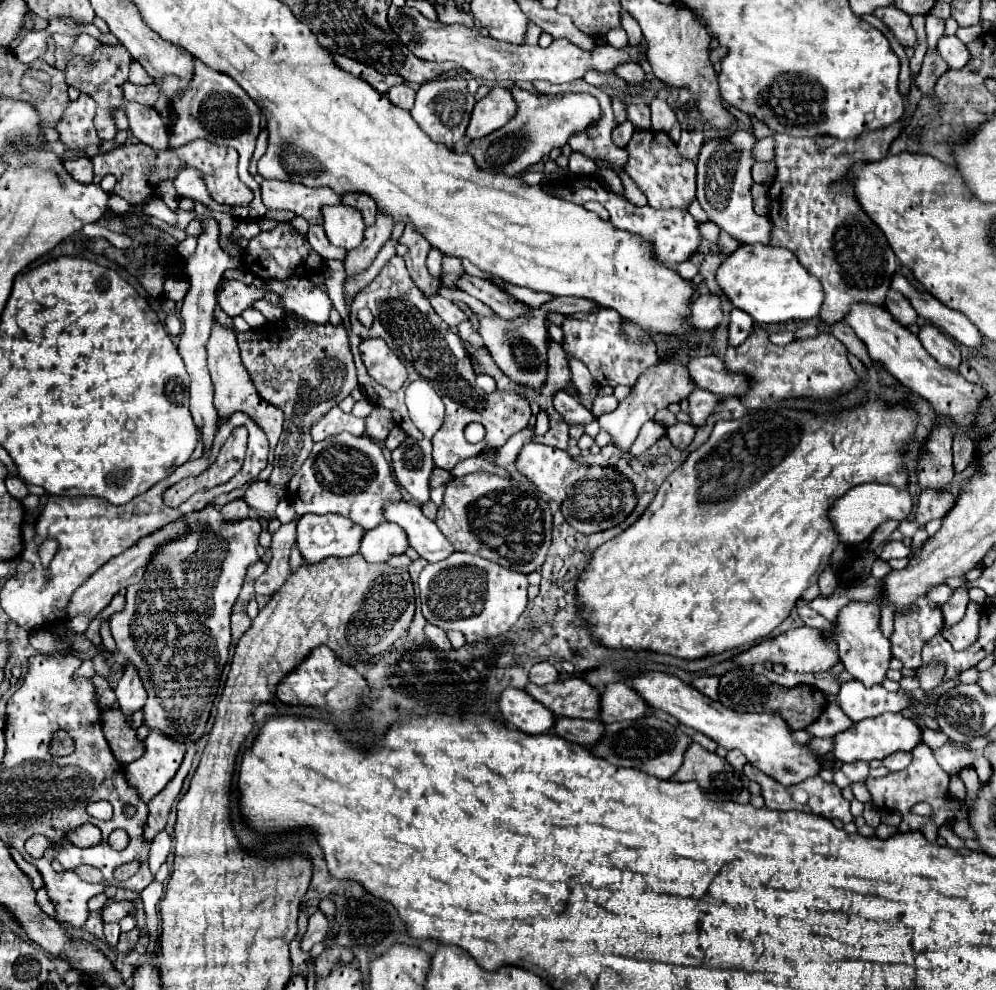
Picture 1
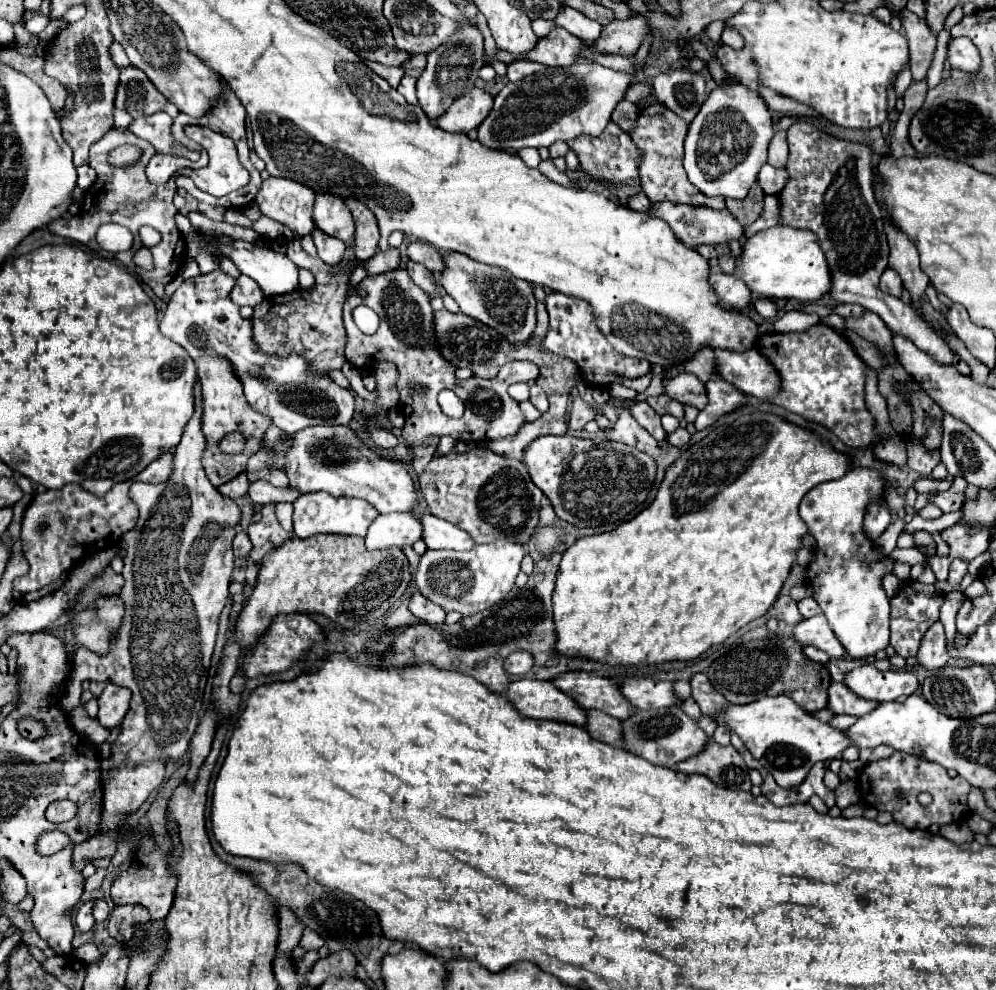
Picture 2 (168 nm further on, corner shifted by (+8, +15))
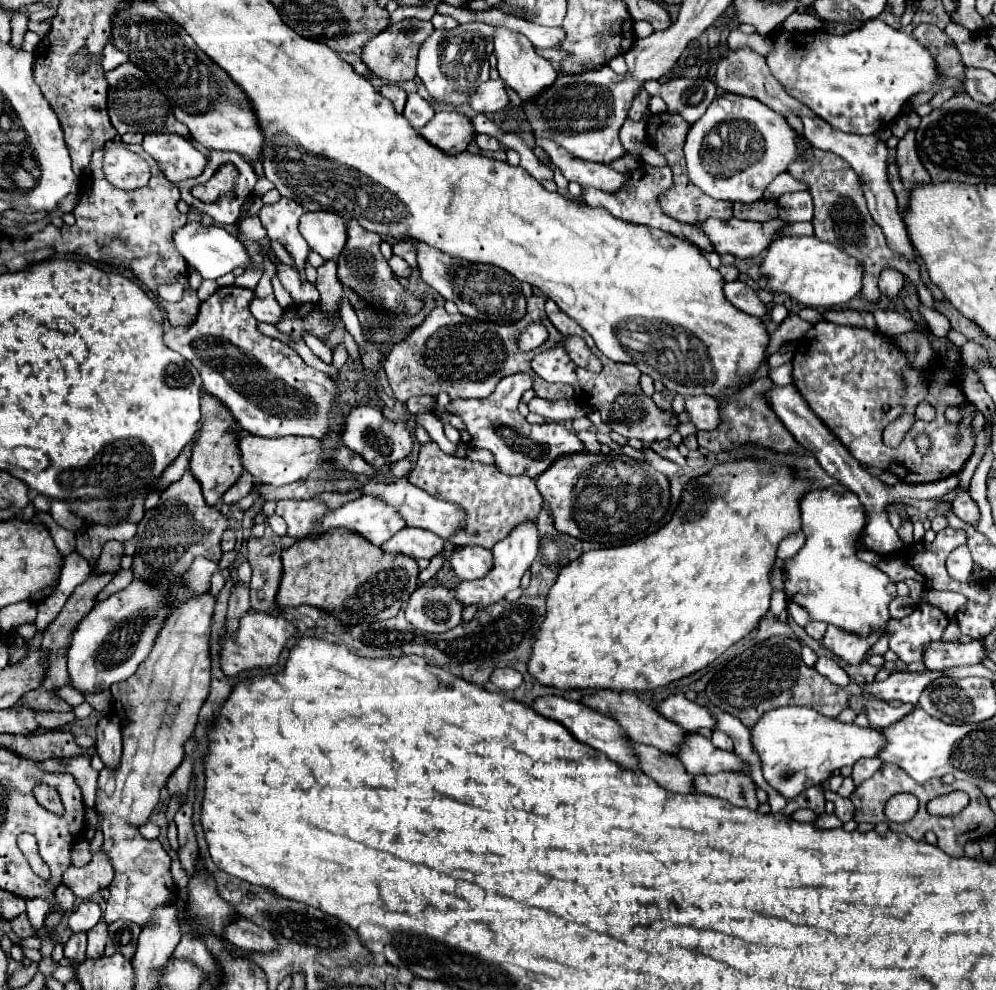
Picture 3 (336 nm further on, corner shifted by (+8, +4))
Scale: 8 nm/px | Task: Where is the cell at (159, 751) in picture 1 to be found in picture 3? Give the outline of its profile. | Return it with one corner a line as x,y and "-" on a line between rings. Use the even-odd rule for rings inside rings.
98,851
88,865
80,869
70,867
66,875
62,875
62,885
66,885
78,899
92,899
102,887
108,887
114,877
112,865
106,859
108,857

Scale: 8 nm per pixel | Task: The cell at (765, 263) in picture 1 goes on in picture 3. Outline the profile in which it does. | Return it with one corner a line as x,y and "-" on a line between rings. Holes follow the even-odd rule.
786,235
778,237
768,247
764,263
762,263
762,273
768,277
768,285
774,293
786,293
786,295
794,297
800,305
814,307
814,309
848,303
850,299
854,299
860,293
862,279
864,279
862,263
858,263
858,259
846,255
840,247
834,247
832,243
820,241
816,237
786,237

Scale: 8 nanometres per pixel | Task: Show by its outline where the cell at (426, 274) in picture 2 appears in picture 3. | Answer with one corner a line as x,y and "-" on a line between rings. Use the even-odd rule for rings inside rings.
392,257
390,261
390,267
392,267
392,271
396,273
396,277
410,277
410,267
408,267
408,263
404,261
404,259
400,259
400,257

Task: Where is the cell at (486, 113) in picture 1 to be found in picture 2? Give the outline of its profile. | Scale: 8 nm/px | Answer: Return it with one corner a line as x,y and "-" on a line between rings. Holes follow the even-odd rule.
472,88
468,94
460,96
442,118
438,118
438,126
446,132
470,132
478,128
482,120
490,114
494,104
492,94
482,88

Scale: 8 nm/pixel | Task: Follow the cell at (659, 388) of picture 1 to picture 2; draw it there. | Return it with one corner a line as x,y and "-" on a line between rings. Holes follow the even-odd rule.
682,372
674,378
664,378
662,382
664,386
664,392
682,402
682,404
692,404
694,408
702,408
706,404
706,394
704,394
704,384
694,376
694,374
688,374
688,372

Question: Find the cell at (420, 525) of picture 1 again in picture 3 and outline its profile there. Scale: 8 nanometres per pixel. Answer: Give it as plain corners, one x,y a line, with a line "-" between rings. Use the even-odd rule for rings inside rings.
460,547
454,549
448,559
460,579
482,579
490,573
492,551
482,547

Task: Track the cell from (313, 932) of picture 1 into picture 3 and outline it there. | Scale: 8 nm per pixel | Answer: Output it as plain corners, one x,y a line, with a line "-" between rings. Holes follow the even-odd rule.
238,917
228,927
224,927
222,935
226,937
230,945
246,949
246,951
274,951
276,949
276,941
268,931
264,931
262,927
242,917

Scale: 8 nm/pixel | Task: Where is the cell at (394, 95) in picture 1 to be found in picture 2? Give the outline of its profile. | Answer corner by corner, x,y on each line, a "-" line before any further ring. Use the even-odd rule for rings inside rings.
404,74
404,78
402,78
402,82
400,82
400,86
396,88
404,98
406,98
406,102
408,104
418,104
418,100
416,100
416,90
414,90
414,86
416,86
416,78
412,78
412,76
408,76
408,74

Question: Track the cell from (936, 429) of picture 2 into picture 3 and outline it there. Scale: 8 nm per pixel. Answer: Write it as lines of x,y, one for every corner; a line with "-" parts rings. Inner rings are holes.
820,321
820,341
802,341
798,345
792,375
796,389
802,393
810,409
842,441
854,459
864,465
890,471
898,475
902,483
932,483
960,473
974,451
970,423
950,423
944,417
946,407
970,407
972,403
960,385
960,361
948,361
946,357
936,355
930,367
920,371
906,363
904,351
898,349
898,345
894,345
894,341
890,341
882,331
838,327
836,323
-
902,375
906,377
906,385
902,383
-
924,399
936,409
936,419
930,423
914,421
898,447
886,447
882,441
884,427
902,413
914,415
916,405
-
884,405
890,405
896,411
884,411
-
918,433
926,433
932,439
932,451
924,457
914,445
914,437

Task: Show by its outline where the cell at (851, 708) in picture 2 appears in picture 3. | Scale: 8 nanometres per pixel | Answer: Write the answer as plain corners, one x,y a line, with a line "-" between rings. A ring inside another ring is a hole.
866,695
850,699
850,707
856,709
858,713
862,711
862,705
866,707
866,715
870,719
870,727
876,727
876,729
884,729
884,727
890,727
892,723
898,723
900,719
904,719
916,707
916,705
910,705
910,703
900,705
900,707
892,707
888,703
882,703
880,699
874,701
874,699
866,697

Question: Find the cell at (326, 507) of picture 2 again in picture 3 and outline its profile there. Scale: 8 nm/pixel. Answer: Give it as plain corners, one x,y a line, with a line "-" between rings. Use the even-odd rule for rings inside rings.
364,495
356,501
350,501
330,511
322,519
322,525
314,535
332,527
348,527
352,531
358,531
366,539
370,539
374,545
382,545
394,533
404,529
406,521
388,503
382,503
380,499
374,499
370,495
368,497

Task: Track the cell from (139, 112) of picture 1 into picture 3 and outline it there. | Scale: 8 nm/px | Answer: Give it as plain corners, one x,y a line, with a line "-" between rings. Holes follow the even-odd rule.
176,133
146,135
142,147
148,155
154,157
162,173
172,183
198,177
206,167
206,157
198,149
194,149
190,141

